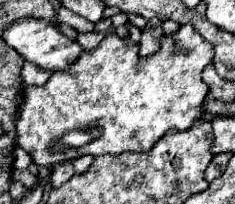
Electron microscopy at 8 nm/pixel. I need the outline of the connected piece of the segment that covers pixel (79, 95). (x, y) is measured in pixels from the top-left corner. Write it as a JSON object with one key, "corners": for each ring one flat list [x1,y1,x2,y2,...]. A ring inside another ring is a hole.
{"corners":[[192,23,180,26,176,34,162,38,160,52,140,58,138,46,132,46,132,42,122,40,116,34,108,34,94,52,82,52,76,60,76,66,72,70,64,72,52,72,48,82,44,86,26,86,24,88,24,100,18,108,16,116,16,146,24,148,34,164,38,166,52,166,60,162,70,162,74,158,80,158,84,154,100,156,100,154,122,154,122,152,148,152,158,138,168,130,188,130,200,116,202,116,202,102,208,94,208,86,202,82,202,70,210,64,214,56,214,50,210,48,210,42,206,42,198,32,194,32],[176,48,188,50,188,54,178,54],[70,130,98,130,98,138,88,142,88,146,82,148,68,148,62,152,52,152,52,146,60,146,62,136]]}

